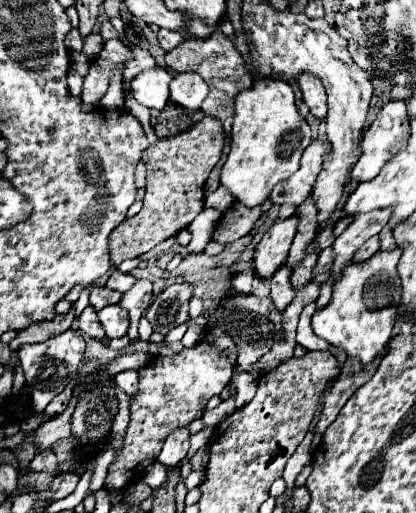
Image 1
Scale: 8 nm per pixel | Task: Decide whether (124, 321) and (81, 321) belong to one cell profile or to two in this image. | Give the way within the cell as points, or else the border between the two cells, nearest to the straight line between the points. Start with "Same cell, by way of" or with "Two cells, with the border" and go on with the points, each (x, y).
Two cells, with the border (97, 311), (98, 320), (100, 321), (100, 324), (104, 327), (105, 330), (105, 339)

